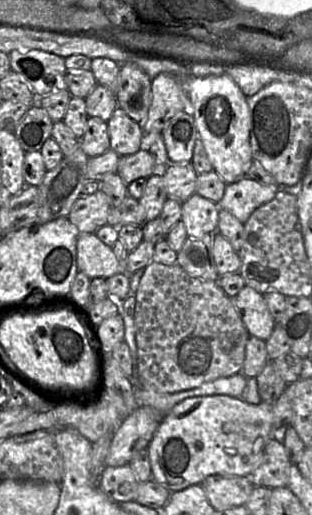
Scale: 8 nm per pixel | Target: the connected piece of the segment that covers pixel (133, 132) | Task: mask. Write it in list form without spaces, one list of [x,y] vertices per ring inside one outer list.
[[[116,108],[107,121],[110,150],[120,157],[140,150],[144,135],[143,125],[131,119],[121,108]]]

